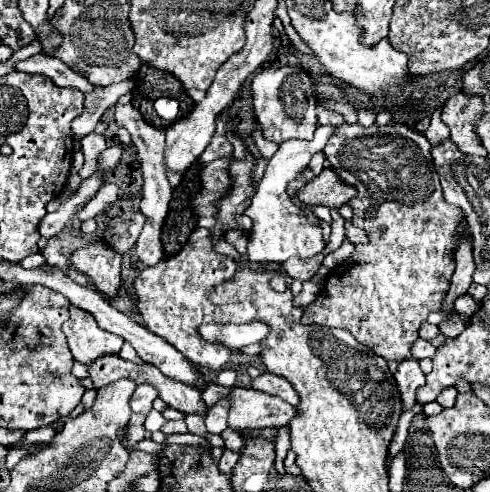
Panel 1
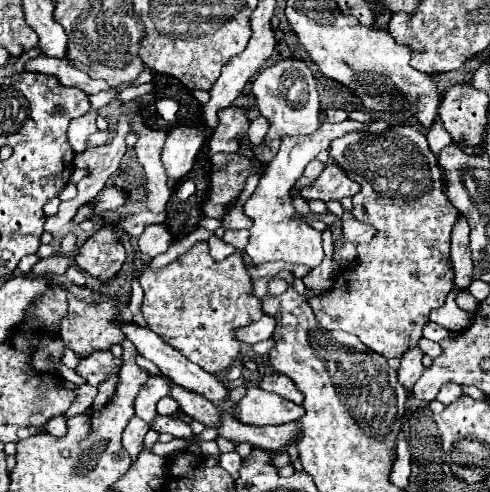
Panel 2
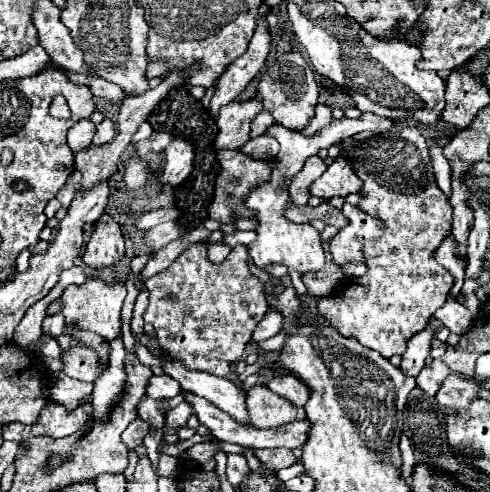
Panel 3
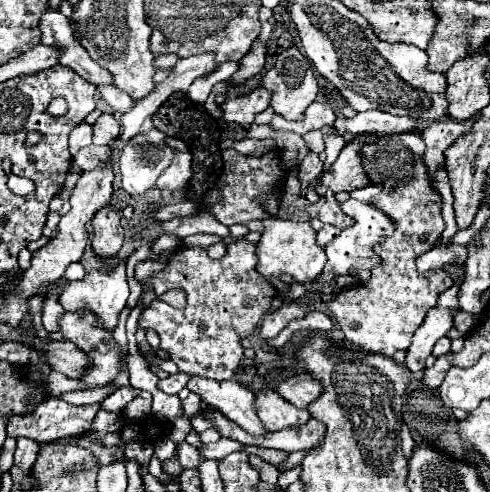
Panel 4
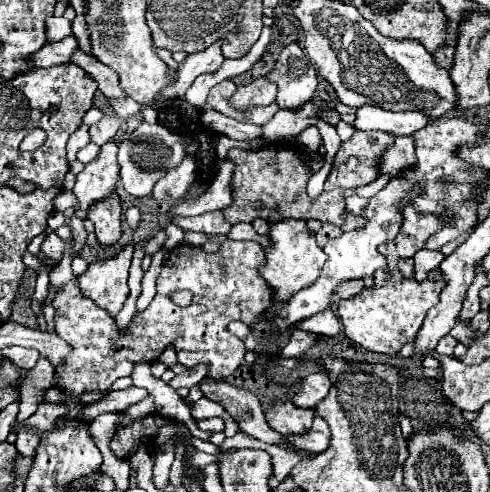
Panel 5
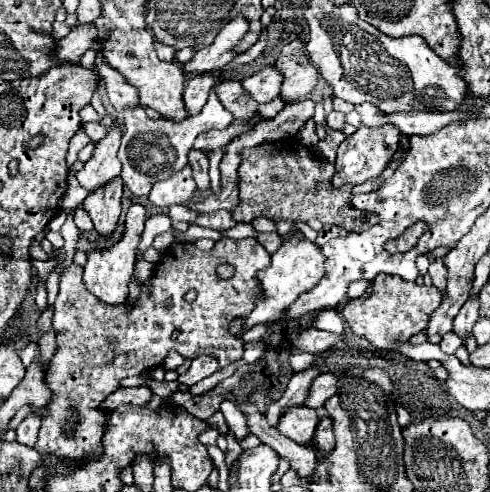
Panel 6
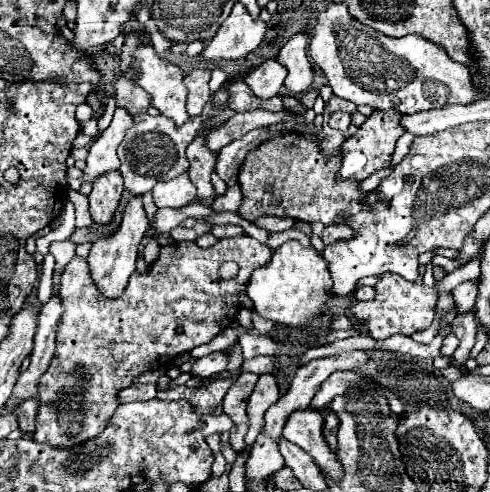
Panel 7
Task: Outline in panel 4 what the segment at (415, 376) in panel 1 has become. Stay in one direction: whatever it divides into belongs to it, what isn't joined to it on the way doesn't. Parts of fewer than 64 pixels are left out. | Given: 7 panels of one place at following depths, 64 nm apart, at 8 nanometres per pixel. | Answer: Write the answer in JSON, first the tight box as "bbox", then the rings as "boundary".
{"bbox":[404,264,464,372],"boundary":[[[446,264],[444,270],[456,282],[448,292],[440,294],[440,304],[432,308],[432,312],[428,312],[424,324],[416,330],[416,336],[412,338],[412,344],[406,350],[406,362],[404,362],[410,372],[418,372],[424,368],[424,360],[432,354],[436,340],[446,336],[446,332],[452,328],[452,312],[458,308],[458,288],[460,282],[464,280],[464,268]]]}

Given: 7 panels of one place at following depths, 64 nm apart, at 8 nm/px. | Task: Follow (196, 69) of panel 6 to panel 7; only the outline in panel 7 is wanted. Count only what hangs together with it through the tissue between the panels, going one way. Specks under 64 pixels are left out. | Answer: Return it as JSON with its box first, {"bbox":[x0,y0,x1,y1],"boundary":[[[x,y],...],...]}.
{"bbox":[200,4,266,64],"boundary":[[[236,4],[232,14],[220,26],[216,38],[200,52],[200,58],[214,64],[222,60],[244,58],[248,52],[260,46],[264,36],[266,24],[260,18],[252,20],[248,10],[242,4]]]}

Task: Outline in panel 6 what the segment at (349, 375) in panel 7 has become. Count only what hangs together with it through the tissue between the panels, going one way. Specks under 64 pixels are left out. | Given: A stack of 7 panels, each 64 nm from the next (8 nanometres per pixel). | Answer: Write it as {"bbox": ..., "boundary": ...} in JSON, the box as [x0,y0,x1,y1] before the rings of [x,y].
{"bbox":[304,372,336,408],"boundary":[[[324,372],[324,374],[318,374],[312,384],[310,384],[310,392],[308,392],[308,398],[304,402],[304,406],[308,408],[322,408],[324,400],[328,400],[332,396],[332,392],[336,392],[336,376],[332,372]]]}

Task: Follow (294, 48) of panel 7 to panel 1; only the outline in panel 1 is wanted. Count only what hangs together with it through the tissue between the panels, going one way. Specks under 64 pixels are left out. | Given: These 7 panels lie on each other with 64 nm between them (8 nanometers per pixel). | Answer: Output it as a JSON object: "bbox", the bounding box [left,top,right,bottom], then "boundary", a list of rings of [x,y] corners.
{"bbox":[252,68,316,144],"boundary":[[[272,68],[256,74],[252,82],[254,116],[262,126],[266,140],[282,144],[290,138],[312,140],[316,130],[316,98],[312,96],[312,82],[302,68]]]}

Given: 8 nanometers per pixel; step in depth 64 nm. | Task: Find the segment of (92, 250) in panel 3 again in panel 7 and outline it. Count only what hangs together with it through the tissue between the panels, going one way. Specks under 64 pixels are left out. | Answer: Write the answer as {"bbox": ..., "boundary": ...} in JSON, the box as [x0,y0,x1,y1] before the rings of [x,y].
{"bbox":[88,172,124,224],"boundary":[[[110,172],[108,176],[102,176],[96,180],[92,194],[88,196],[90,202],[90,214],[96,224],[110,224],[114,218],[114,212],[118,210],[118,202],[124,190],[122,176],[118,172]]]}

